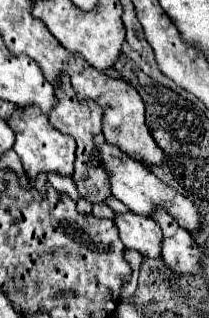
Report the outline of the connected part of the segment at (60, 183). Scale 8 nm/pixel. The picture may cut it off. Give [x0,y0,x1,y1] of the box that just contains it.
[47,173,80,201]

